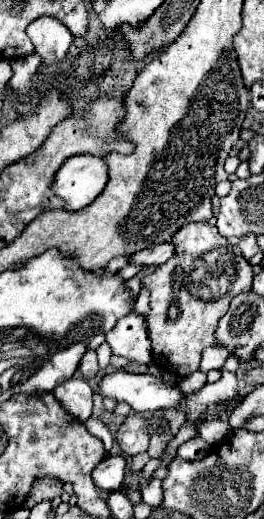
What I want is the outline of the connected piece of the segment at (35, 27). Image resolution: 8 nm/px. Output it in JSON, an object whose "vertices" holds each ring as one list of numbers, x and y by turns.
{"vertices":[[42,16,34,20,26,28,26,34,36,46,36,54,40,54,44,64,58,64,66,58,66,52,74,40,70,30,60,22,50,16]]}

